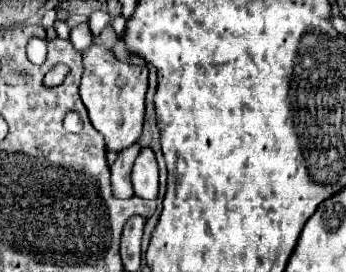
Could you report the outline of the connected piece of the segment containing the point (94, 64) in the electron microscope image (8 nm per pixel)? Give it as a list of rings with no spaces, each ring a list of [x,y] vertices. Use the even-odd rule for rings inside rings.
[[[91,45],[83,51],[83,79],[81,79],[81,99],[87,107],[91,125],[103,135],[107,151],[123,151],[131,147],[143,129],[143,115],[145,115],[145,93],[147,93],[147,67],[121,63],[115,59],[113,51]]]

